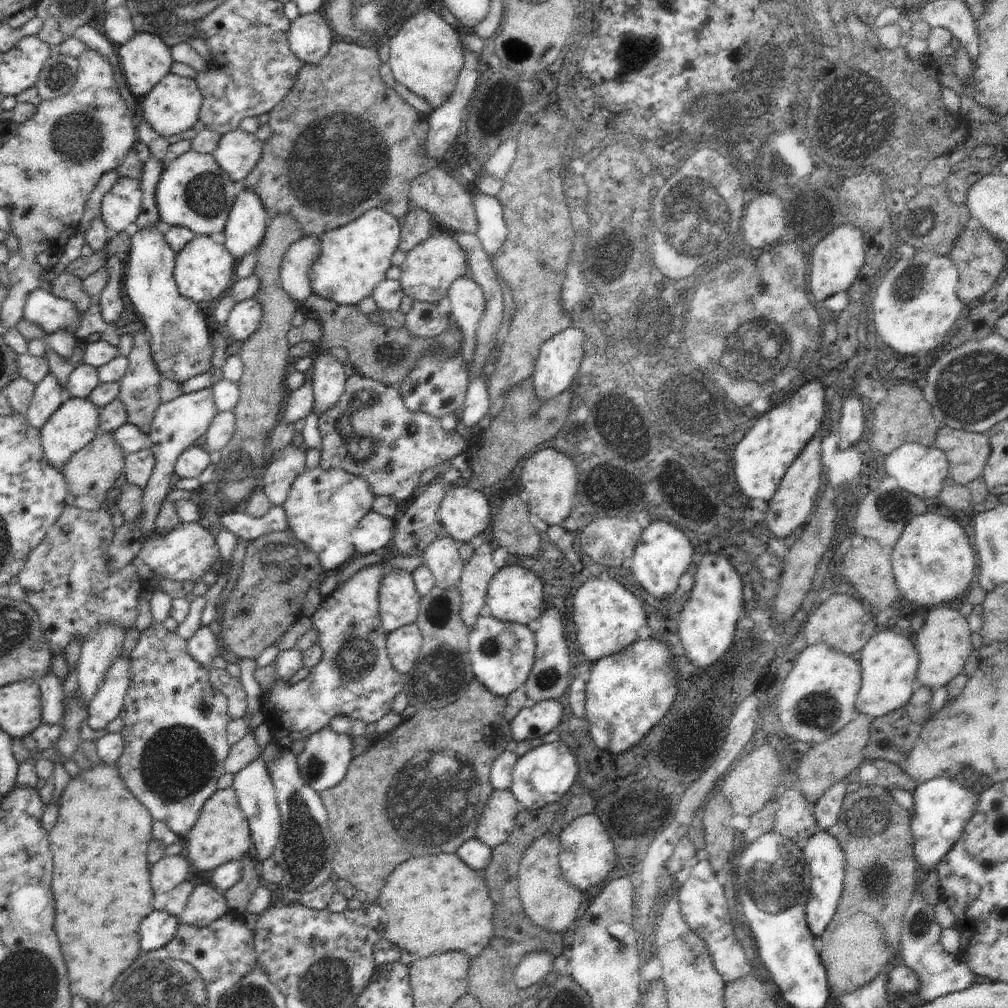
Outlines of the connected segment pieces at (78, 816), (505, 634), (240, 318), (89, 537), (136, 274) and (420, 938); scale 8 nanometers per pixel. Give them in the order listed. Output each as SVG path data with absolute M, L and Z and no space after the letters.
M100 763L92 770L72 777L59 798L62 808L54 830L48 834L50 848L54 854L54 880L52 892L56 900L56 922L54 930L60 938L62 954L68 966L71 996L84 996L89 1004L100 1003L102 994L116 982L134 958L140 954L138 928L140 922L154 910L150 870L146 862L146 850L152 840L152 816L132 796L120 778L117 764Z
M484 612L469 633L468 658L473 677L496 696L508 696L523 687L530 677L535 662L534 632L518 622L497 620Z
M252 297L232 308L225 323L226 330L234 340L244 342L257 332L262 318L262 306Z
M67 506L56 523L48 530L44 540L28 554L26 562L18 575L20 586L26 590L27 604L37 611L40 628L48 640L52 658L64 654L69 642L80 638L82 644L100 628L100 624L114 624L126 632L134 628L138 617L138 597L142 591L142 582L137 573L137 562L130 562L118 572L108 570L108 548L114 540L115 530L112 516L104 509L80 509Z
M163 223L152 228L135 230L128 252L128 267L123 280L124 293L149 332L152 357L163 379L174 380L182 385L192 376L211 369L213 347L210 344L209 327L198 304L182 297L174 280L176 252L166 241Z
M456 853L406 860L388 878L377 904L387 917L381 935L419 959L450 950L476 958L498 932L493 926L494 902L482 873L465 864Z

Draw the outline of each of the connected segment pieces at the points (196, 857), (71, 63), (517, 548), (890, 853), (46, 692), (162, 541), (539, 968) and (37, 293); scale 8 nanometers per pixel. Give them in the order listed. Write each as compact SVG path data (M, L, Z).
M233 787L218 790L203 806L194 827L184 839L188 841L188 858L193 871L209 871L231 861L242 860L252 847L252 836L244 812L239 808Z
M64 54L48 56L35 85L42 101L68 94L70 88L77 82L78 66L79 58Z
M507 496L490 526L494 543L506 547L510 555L534 556L540 546L542 538L529 520L523 496Z
M869 785L847 794L838 821L829 831L844 850L846 870L838 910L820 936L822 950L819 956L826 968L830 993L836 998L871 984L880 970L892 962L894 954L900 951L902 918L920 880L910 822L911 814L894 800L888 789Z
M48 670L44 678L38 682L41 689L42 723L59 724L65 712L63 707L64 690L58 676Z
M198 522L178 524L166 536L164 534L160 536L160 532L154 530L152 536L148 536L148 540L143 540L138 561L148 565L154 573L167 580L182 582L192 580L198 583L221 556L215 539L209 530Z
M544 948L526 954L513 975L517 988L525 989L543 980L554 968L554 959Z
M36 288L28 294L23 317L30 323L40 325L46 335L58 330L76 333L82 316L76 306L62 296L56 296L46 288Z

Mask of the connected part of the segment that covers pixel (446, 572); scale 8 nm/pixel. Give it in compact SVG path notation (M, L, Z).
M451 537L432 542L424 552L423 560L434 576L435 585L442 590L457 587L464 569L464 560L460 557L460 544Z

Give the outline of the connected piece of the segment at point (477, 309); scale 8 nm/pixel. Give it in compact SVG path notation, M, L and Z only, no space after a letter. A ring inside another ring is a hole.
M462 276L452 282L448 290L448 300L450 300L450 317L464 334L464 346L472 346L474 342L474 352L478 337L476 336L479 322L486 310L486 298L482 288L472 279Z

